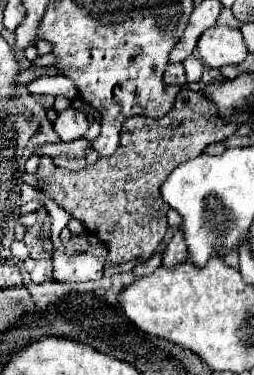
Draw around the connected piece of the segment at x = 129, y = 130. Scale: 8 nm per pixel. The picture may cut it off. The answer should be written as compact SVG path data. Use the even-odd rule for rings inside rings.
M182 88L178 92L178 98L176 98L168 116L164 116L160 120L144 118L144 116L128 118L122 126L118 150L112 156L98 158L96 164L88 164L80 172L56 168L52 164L52 158L42 156L40 170L36 172L38 180L40 180L38 190L42 190L48 198L58 202L72 218L76 218L80 224L84 224L84 228L90 234L98 236L108 246L108 264L122 264L122 262L130 262L130 260L144 262L152 256L154 248L160 244L160 240L164 238L164 234L168 230L166 212L170 210L170 206L166 206L166 202L160 196L160 186L162 186L164 178L168 178L168 174L170 174L170 170L174 170L174 166L182 164L186 158L196 158L198 154L204 152L204 148L208 144L222 142L224 138L232 136L236 130L238 130L238 126L222 122L222 118L218 118L218 110L214 110L214 104L204 94L194 92L190 88Z

